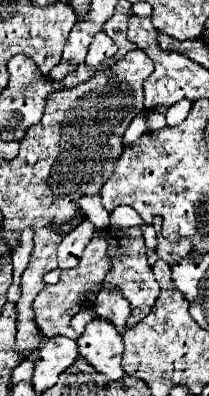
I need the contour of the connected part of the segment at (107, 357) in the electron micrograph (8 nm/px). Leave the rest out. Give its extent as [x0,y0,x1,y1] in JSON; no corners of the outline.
[76,318,124,380]

